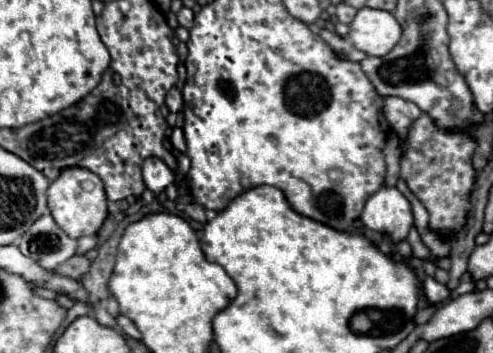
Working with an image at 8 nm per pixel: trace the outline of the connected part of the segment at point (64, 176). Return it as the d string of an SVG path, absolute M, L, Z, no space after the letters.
M80 167L62 171L60 177L50 183L46 195L48 195L48 209L54 221L72 239L78 239L84 235L96 235L108 215L108 209L106 209L108 201L106 201L106 193L104 193L104 185L100 183L100 177Z

